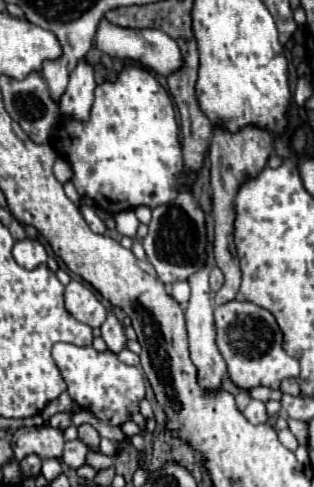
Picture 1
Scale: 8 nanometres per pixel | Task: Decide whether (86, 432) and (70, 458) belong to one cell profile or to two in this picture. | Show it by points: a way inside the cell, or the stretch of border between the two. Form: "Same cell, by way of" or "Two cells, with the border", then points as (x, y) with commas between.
Two cells, with the border (78, 439), (83, 440), (84, 442), (86, 442), (86, 444), (89, 444), (93, 448), (93, 451)

